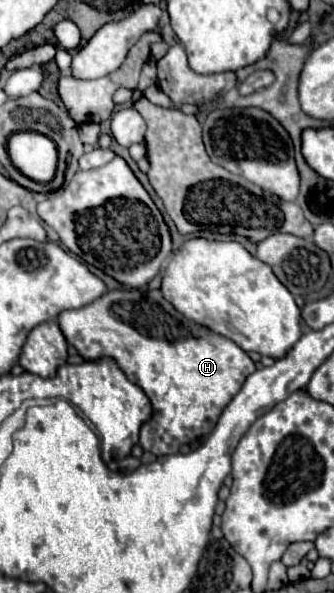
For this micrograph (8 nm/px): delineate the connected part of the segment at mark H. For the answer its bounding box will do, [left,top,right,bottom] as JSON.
[58,289,256,455]

